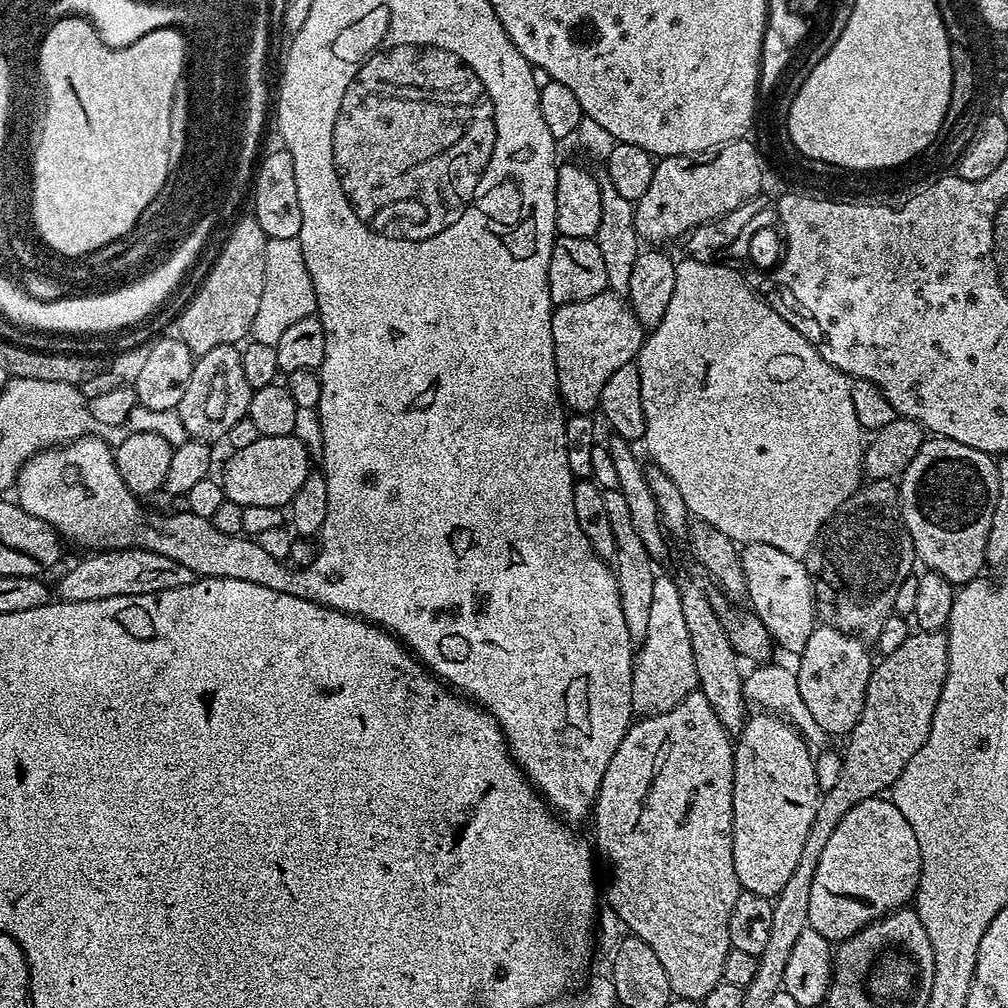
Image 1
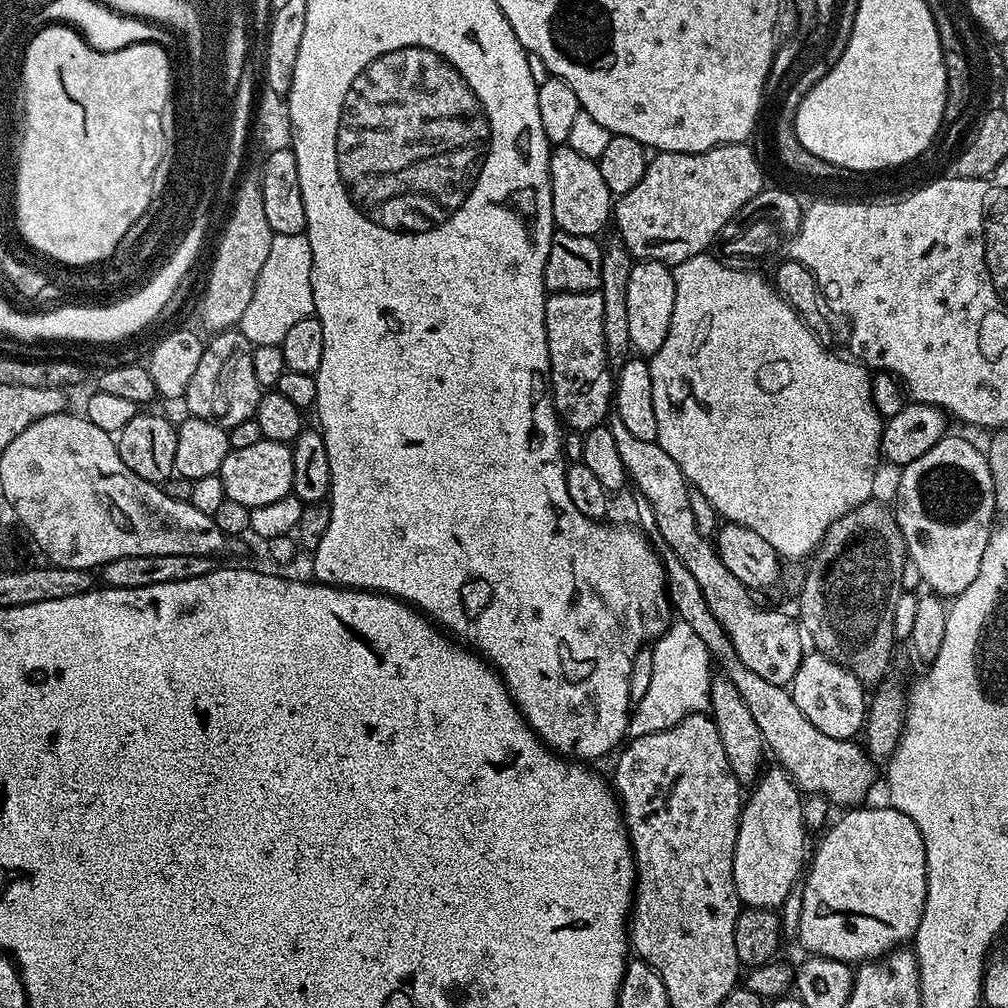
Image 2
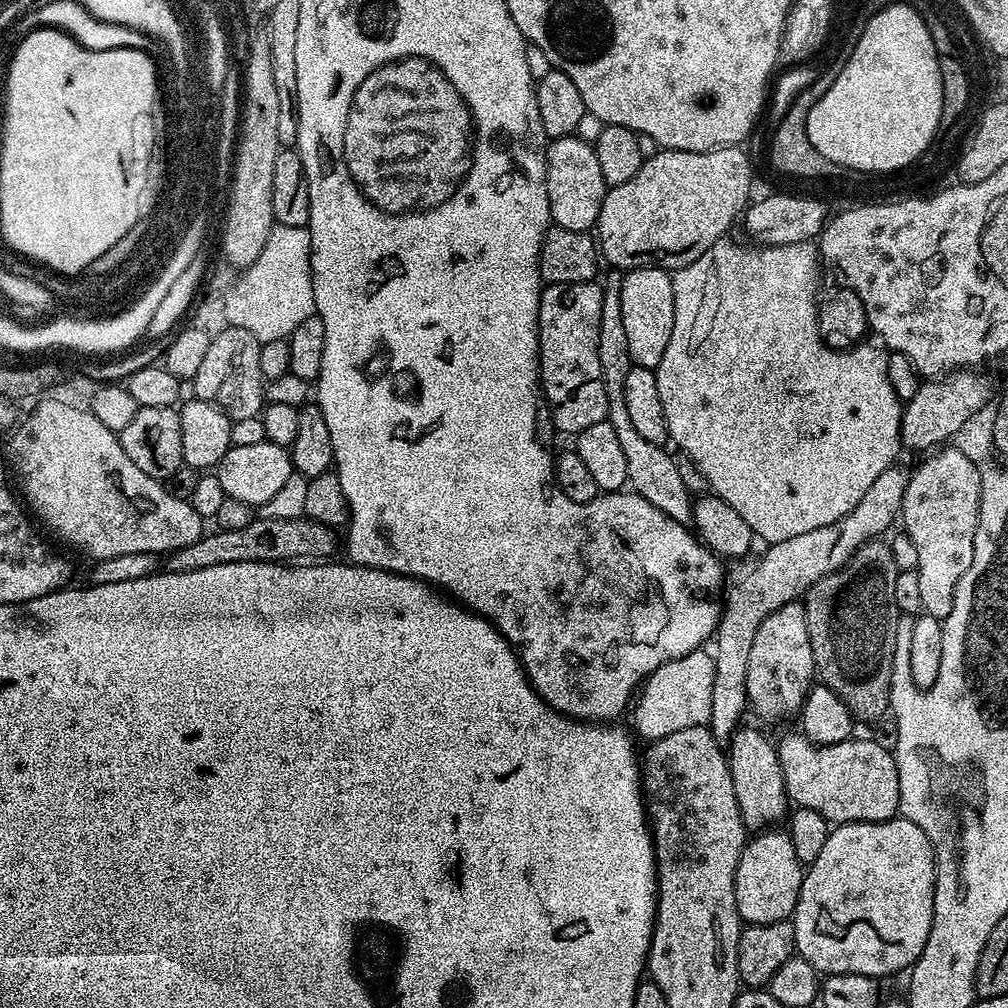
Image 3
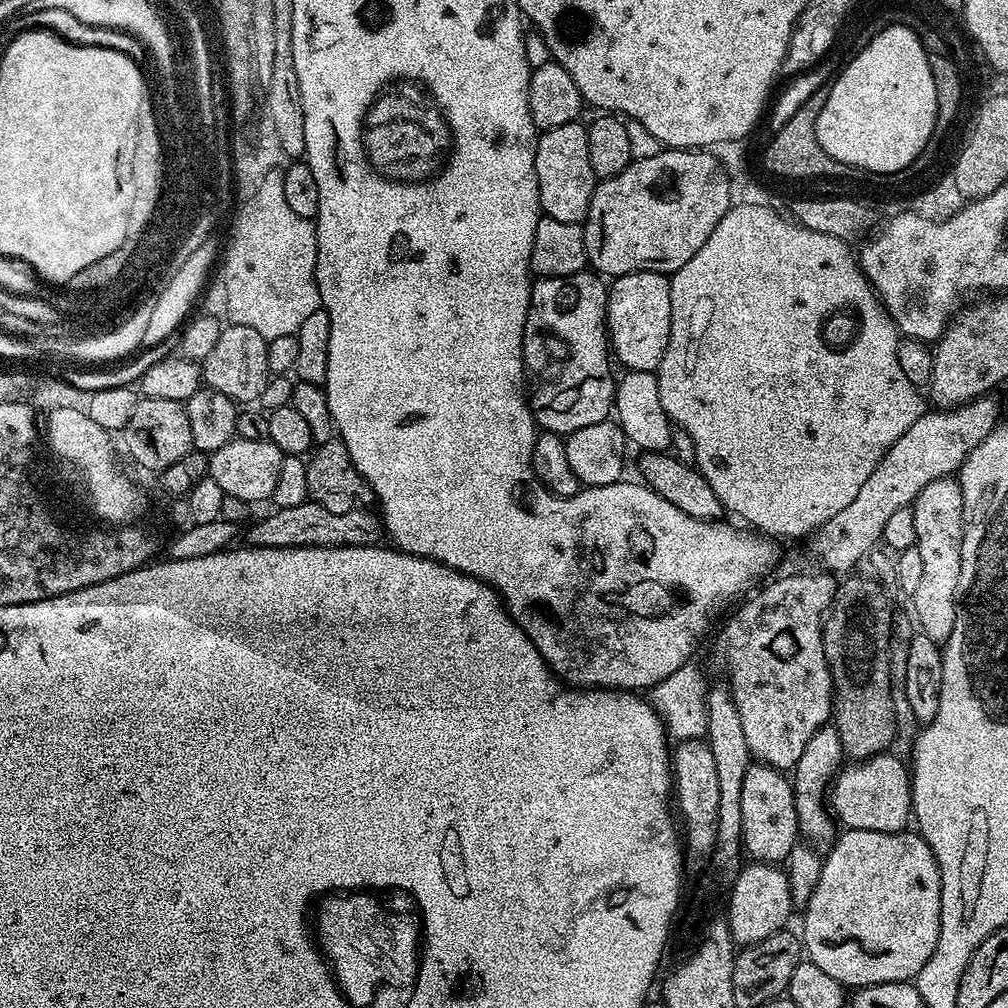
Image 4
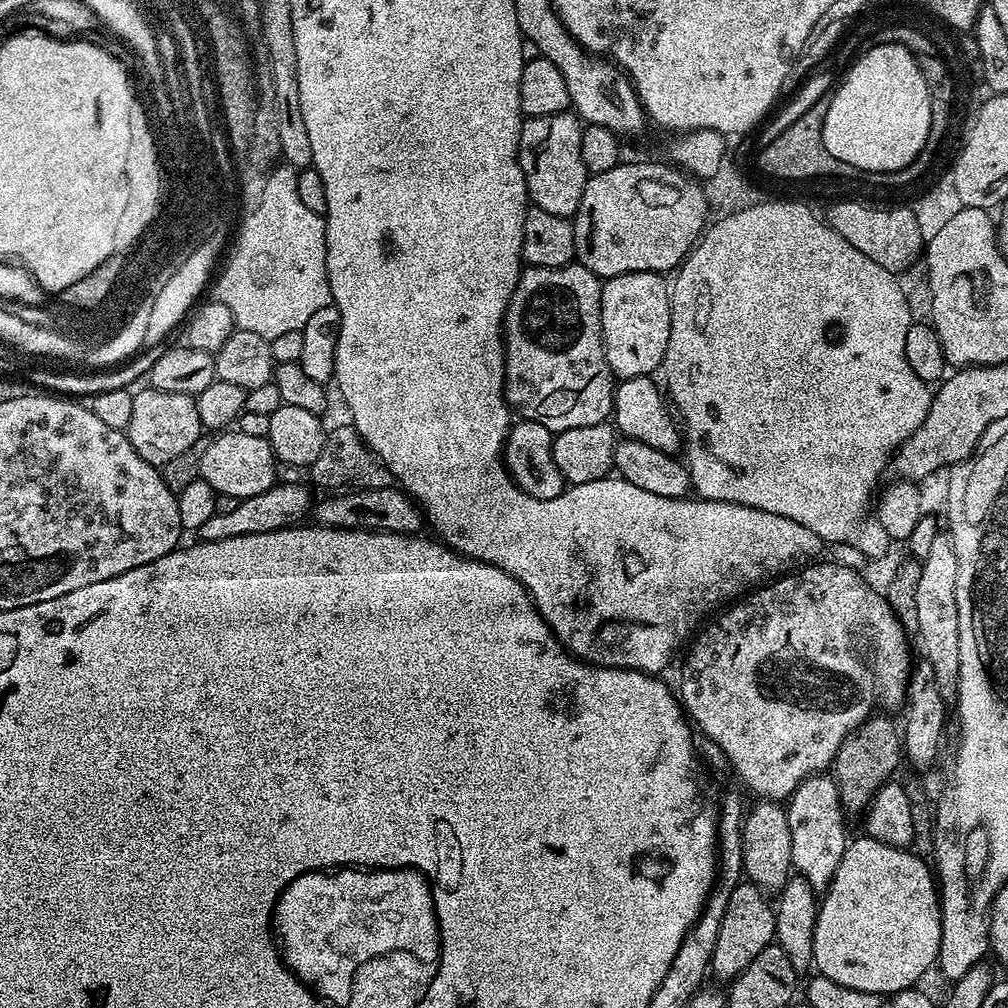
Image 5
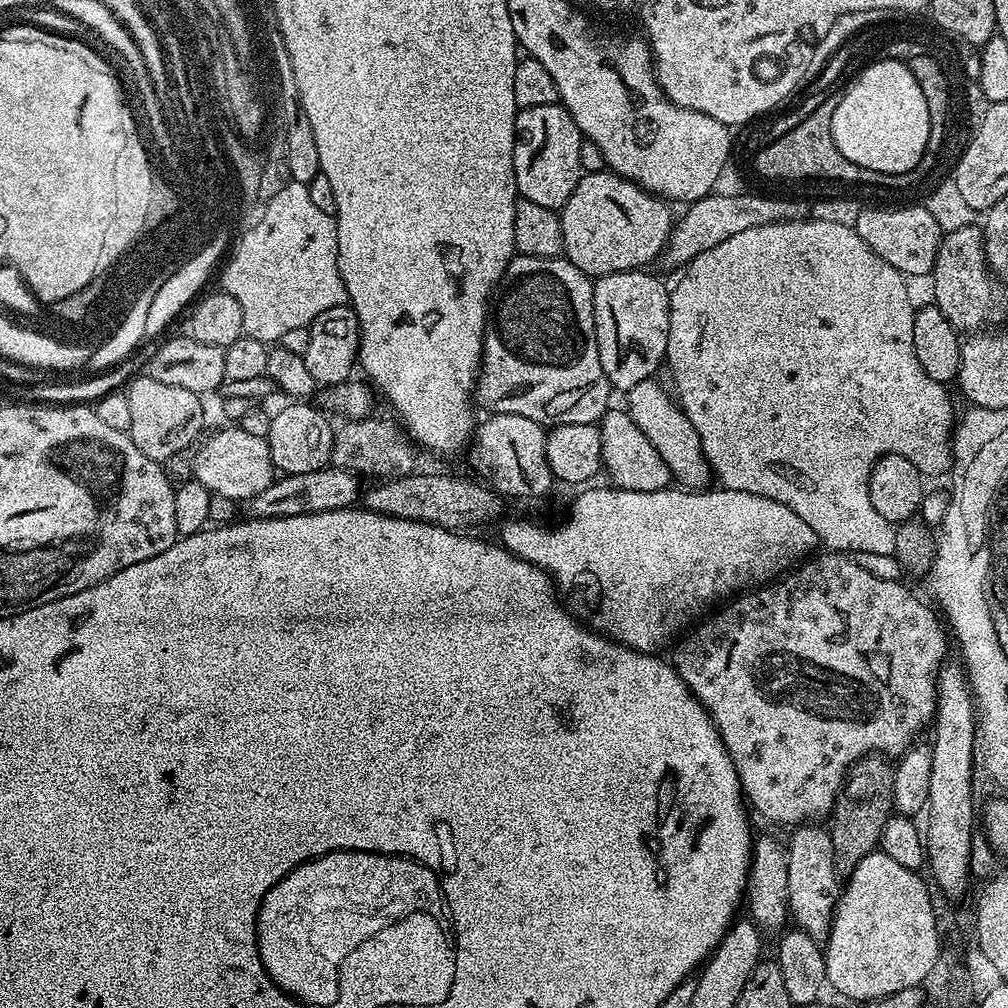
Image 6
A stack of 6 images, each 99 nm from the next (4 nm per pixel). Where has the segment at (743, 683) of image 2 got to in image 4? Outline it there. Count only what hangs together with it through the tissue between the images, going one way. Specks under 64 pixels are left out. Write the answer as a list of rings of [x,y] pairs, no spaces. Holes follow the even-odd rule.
[[[891,751],[841,767],[830,785],[830,811],[845,829],[903,832],[913,819],[912,777],[907,763]]]

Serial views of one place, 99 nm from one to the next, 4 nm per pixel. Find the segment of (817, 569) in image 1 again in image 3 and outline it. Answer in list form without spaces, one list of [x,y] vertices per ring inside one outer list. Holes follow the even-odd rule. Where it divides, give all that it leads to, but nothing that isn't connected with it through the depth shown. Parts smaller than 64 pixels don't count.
[[[880,538],[870,540],[836,572],[826,574],[809,588],[803,601],[810,650],[816,663],[815,675],[819,683],[827,685],[844,700],[857,721],[876,720],[879,716],[887,717],[890,712],[890,666],[894,666],[894,642],[898,639],[896,627],[902,621],[900,607],[894,602],[897,571],[890,544]]]

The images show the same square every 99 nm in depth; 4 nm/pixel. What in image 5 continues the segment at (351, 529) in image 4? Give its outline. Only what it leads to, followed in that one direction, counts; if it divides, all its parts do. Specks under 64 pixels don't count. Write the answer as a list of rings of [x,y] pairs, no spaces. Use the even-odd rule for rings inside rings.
[[[391,486],[382,489],[364,489],[348,490],[343,494],[332,494],[315,505],[314,517],[315,523],[326,528],[360,528],[363,532],[402,532],[405,534],[416,534],[423,529],[426,524],[426,517],[419,504],[413,497],[399,487]]]

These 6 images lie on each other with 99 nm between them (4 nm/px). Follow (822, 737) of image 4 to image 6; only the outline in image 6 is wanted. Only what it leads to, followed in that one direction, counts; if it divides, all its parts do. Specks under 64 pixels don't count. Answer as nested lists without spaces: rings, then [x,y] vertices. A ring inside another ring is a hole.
[[[805,822],[791,829],[792,837],[788,842],[786,840],[786,879],[790,889],[788,910],[795,927],[810,938],[824,942],[832,929],[832,919],[836,913],[836,901],[840,898],[842,884],[832,857],[834,846],[831,831],[827,827],[819,828],[820,826],[816,822]]]

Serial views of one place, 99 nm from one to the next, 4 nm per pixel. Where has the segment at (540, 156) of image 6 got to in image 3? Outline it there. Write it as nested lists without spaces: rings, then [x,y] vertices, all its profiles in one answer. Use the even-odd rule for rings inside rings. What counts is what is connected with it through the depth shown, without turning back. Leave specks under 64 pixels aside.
[[[579,135],[563,136],[551,141],[546,154],[546,190],[550,202],[551,223],[562,230],[578,230],[591,233],[596,226],[596,219],[602,210],[606,185],[602,178],[601,167],[598,166],[598,155],[594,147],[584,140],[579,140]]]

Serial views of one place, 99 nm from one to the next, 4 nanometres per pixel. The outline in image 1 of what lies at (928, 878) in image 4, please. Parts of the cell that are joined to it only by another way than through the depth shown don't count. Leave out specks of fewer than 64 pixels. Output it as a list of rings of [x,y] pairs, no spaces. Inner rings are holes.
[[[875,796],[858,802],[822,849],[814,886],[810,886],[810,927],[831,942],[850,938],[867,924],[884,919],[915,897],[920,881],[918,838],[891,799]]]

